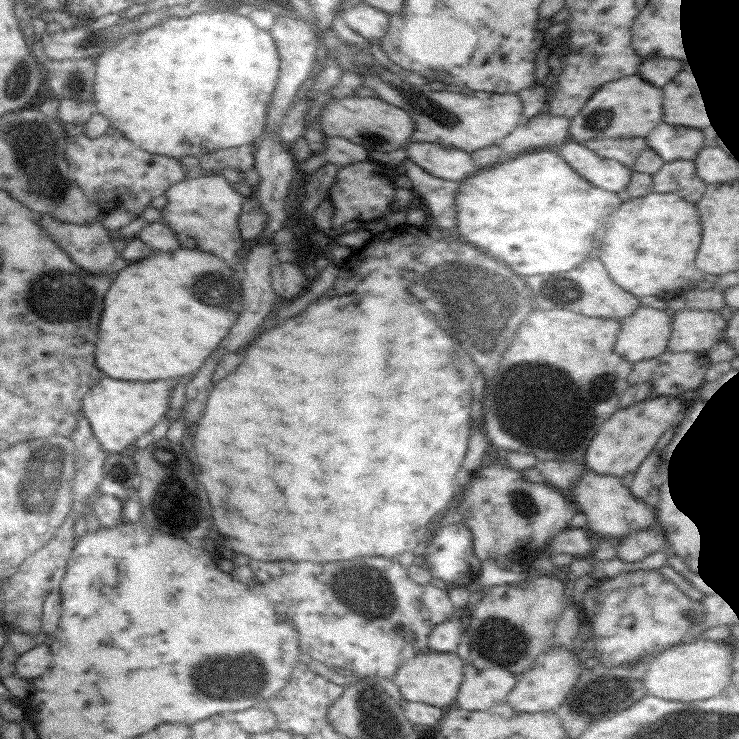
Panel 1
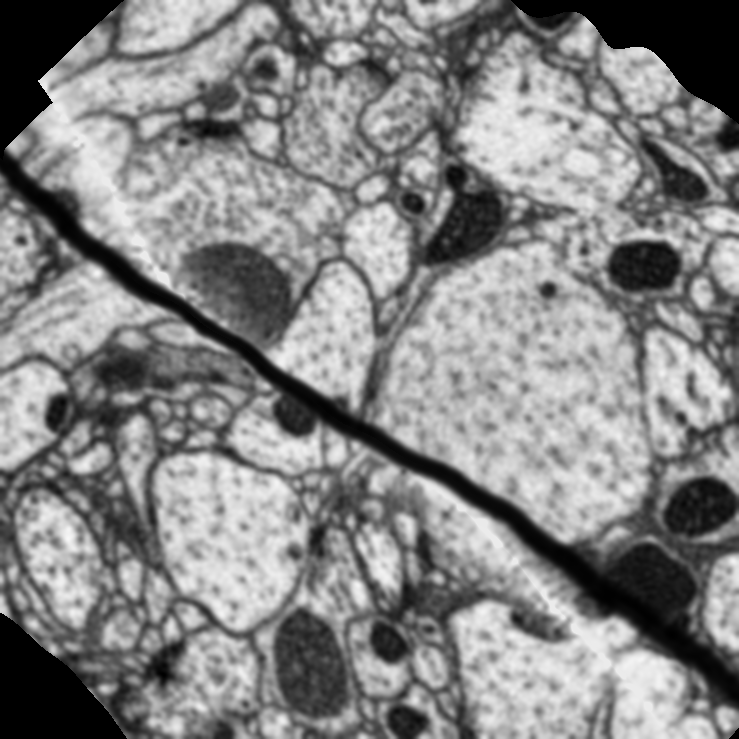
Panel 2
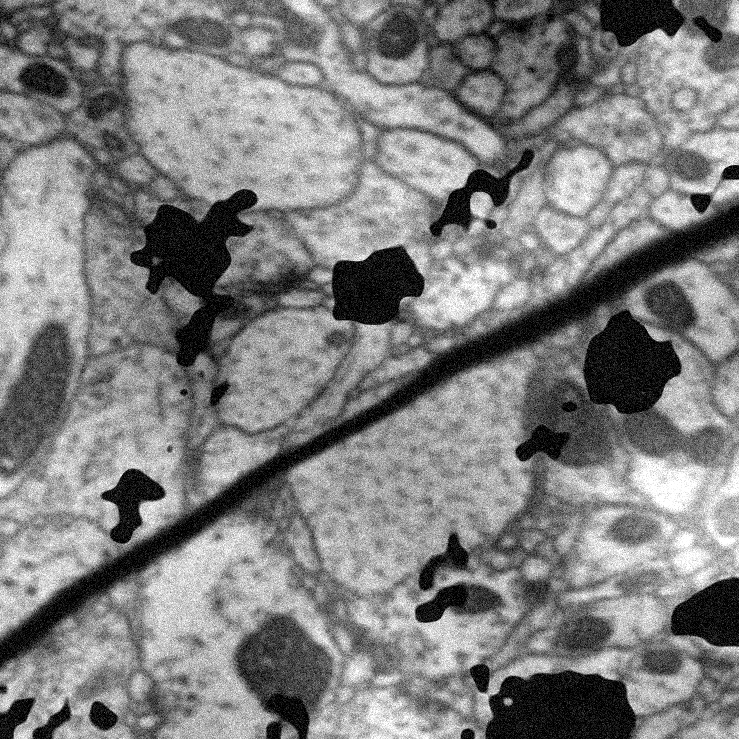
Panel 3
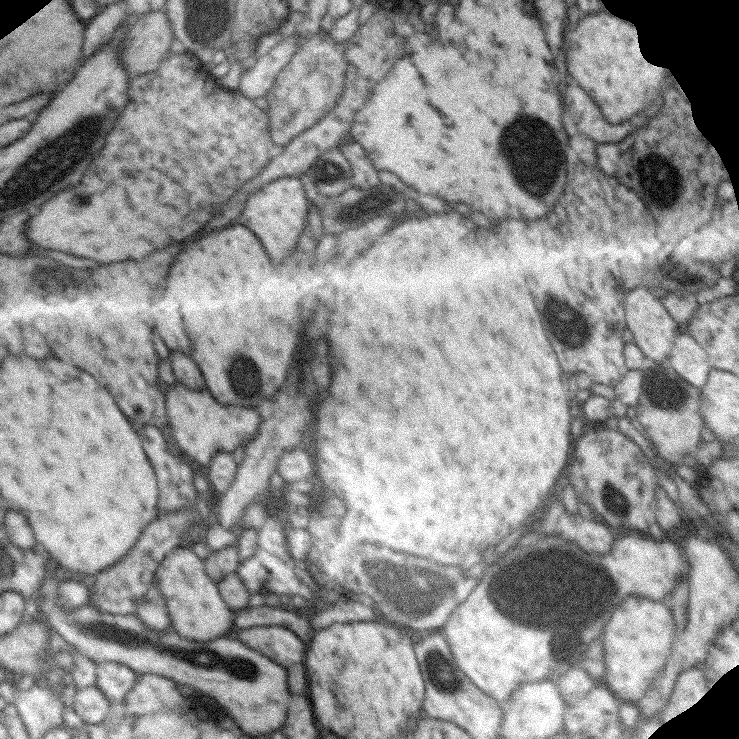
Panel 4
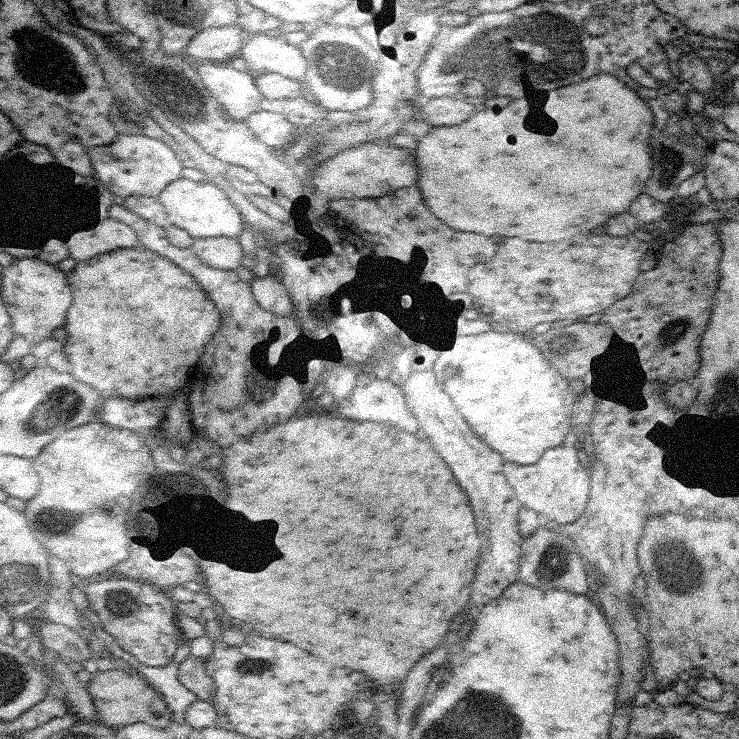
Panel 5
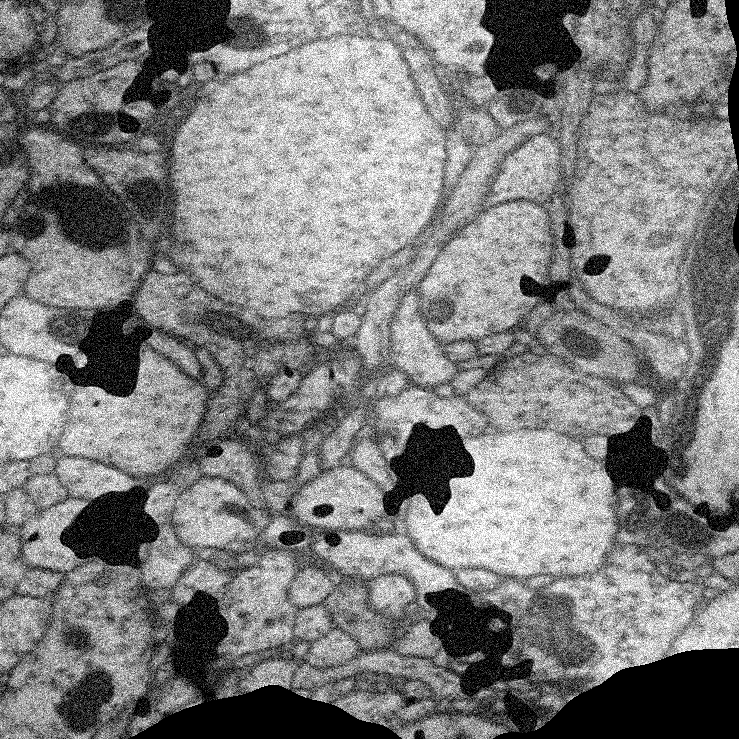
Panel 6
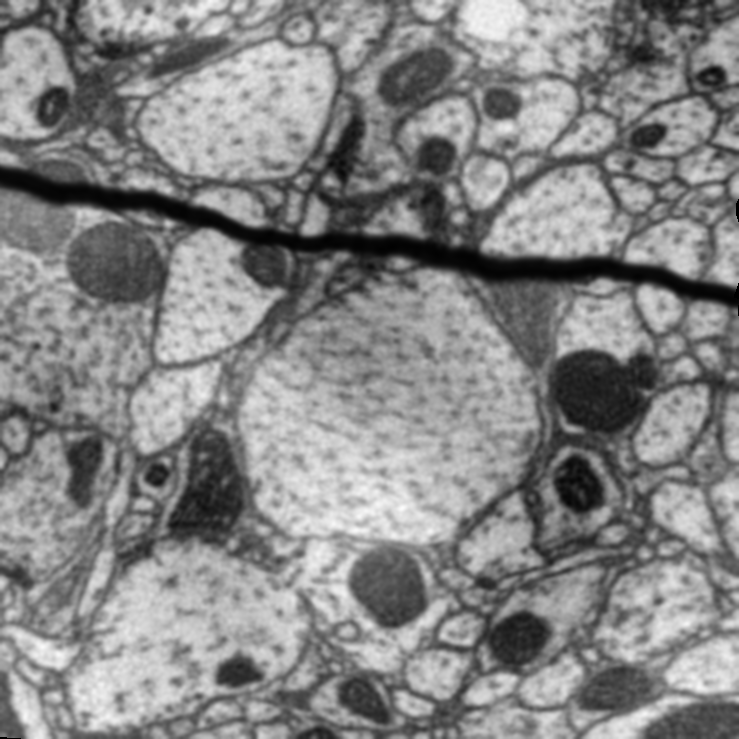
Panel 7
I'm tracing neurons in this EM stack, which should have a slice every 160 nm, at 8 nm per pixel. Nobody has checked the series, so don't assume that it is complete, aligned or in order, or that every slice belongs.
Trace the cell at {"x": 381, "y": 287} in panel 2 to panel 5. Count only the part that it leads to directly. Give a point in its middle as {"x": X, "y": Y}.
{"x": 557, "y": 482}

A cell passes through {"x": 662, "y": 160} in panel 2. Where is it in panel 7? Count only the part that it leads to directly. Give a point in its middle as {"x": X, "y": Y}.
{"x": 357, "y": 700}

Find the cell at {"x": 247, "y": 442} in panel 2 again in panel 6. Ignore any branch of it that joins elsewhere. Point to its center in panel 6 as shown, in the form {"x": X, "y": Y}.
{"x": 413, "y": 349}

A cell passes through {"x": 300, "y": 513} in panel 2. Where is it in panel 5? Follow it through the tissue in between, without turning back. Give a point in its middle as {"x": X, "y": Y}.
{"x": 552, "y": 164}

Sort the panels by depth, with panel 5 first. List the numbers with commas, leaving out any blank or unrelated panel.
5, 3, 6, 4, 1, 7, 2

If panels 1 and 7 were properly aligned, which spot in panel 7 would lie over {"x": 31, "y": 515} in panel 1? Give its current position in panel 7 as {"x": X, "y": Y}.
{"x": 67, "y": 523}

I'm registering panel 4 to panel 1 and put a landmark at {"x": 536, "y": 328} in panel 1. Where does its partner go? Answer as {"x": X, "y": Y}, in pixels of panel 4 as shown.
{"x": 460, "y": 628}

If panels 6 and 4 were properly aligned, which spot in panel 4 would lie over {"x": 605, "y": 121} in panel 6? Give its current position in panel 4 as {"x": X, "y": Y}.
{"x": 254, "y": 136}

